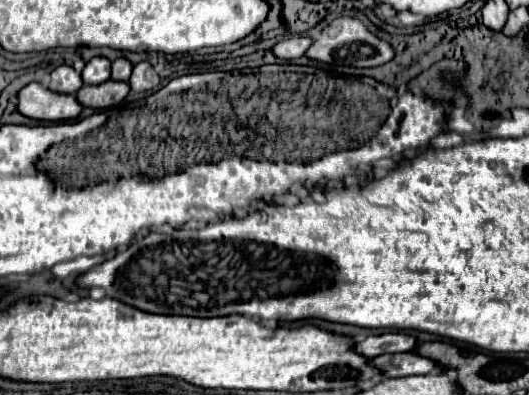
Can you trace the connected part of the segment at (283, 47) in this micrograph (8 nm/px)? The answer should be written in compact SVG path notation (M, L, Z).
M290 35L274 45L274 53L276 53L276 57L282 57L282 59L296 59L296 57L302 57L310 45L312 45L310 37Z

